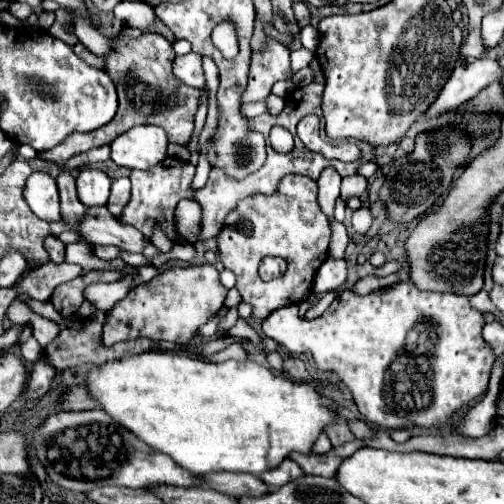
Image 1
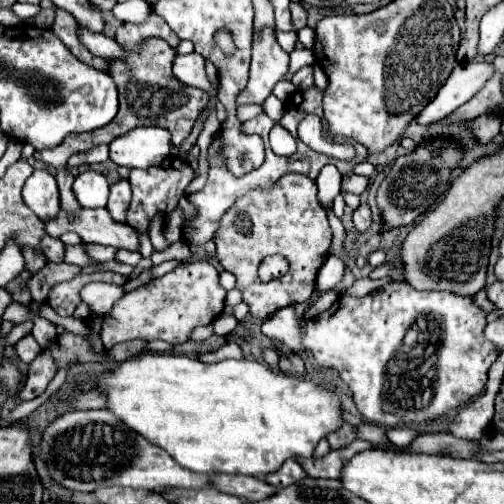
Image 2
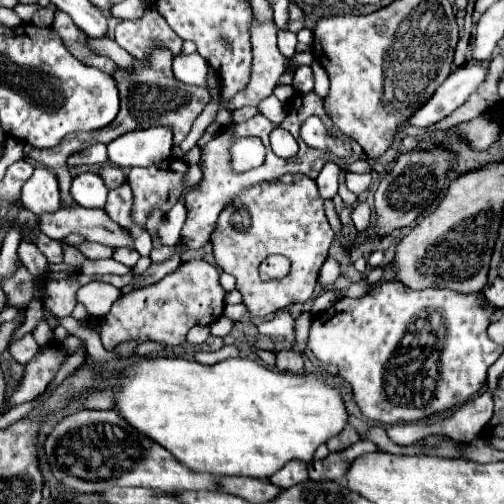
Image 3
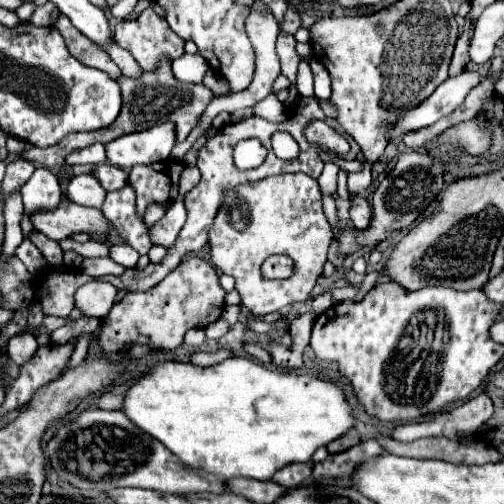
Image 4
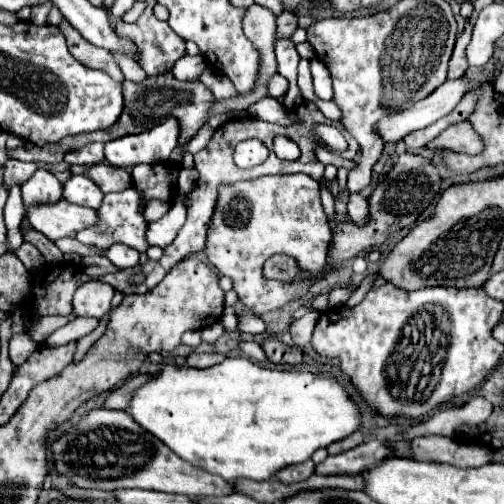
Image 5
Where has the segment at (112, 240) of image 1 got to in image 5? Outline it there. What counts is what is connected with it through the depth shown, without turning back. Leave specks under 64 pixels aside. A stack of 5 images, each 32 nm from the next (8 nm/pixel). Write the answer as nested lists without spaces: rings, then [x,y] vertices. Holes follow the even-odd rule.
[[[64,198],[54,206],[32,206],[24,214],[30,220],[30,226],[50,240],[66,238],[72,232],[92,228],[100,220],[94,208],[76,206]]]

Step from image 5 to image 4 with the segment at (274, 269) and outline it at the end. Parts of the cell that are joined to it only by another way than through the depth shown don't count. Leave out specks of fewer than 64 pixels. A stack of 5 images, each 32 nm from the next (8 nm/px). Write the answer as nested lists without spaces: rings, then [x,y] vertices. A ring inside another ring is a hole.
[[[270,256],[262,264],[264,278],[288,278],[292,272],[292,260],[288,256]]]

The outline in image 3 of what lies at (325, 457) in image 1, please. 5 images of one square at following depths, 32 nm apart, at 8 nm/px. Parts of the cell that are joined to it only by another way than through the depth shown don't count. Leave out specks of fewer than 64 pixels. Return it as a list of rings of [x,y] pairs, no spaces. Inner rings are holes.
[[[358,440],[356,444],[352,444],[346,450],[340,452],[330,452],[324,460],[318,462],[308,462],[308,474],[312,480],[336,480],[340,484],[344,484],[344,476],[346,476],[346,468],[350,466],[350,462],[356,456],[362,456],[366,452],[374,452],[378,450],[376,444],[368,442],[368,440]]]

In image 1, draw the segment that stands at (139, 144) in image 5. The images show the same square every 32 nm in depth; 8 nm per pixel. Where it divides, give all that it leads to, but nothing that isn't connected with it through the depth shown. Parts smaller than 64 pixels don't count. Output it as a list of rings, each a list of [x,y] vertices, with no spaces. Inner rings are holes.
[[[136,126],[118,136],[112,148],[112,160],[124,168],[148,170],[166,158],[166,132],[156,126]]]

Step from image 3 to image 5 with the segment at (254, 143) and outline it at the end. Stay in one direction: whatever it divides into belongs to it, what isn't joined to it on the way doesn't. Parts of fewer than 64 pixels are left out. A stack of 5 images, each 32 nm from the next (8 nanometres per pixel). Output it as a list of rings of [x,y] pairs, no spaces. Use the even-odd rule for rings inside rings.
[[[240,142],[234,148],[234,162],[238,168],[252,168],[266,160],[266,146],[262,142]]]

